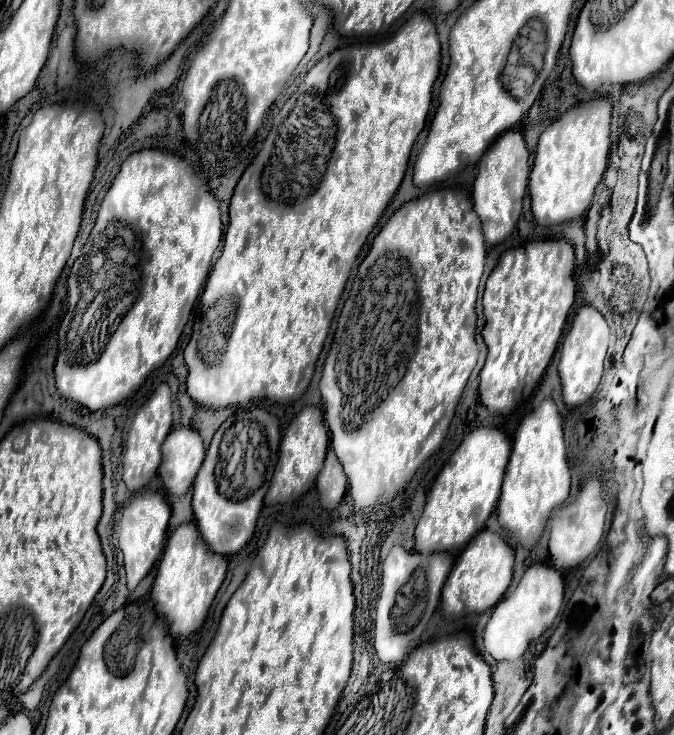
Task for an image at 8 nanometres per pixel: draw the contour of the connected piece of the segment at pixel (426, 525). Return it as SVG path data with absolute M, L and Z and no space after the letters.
M478 427L464 437L464 441L438 473L426 497L422 517L416 525L416 551L460 553L466 543L484 529L486 519L494 511L500 497L500 485L510 457L510 447L512 443L508 435L496 427Z

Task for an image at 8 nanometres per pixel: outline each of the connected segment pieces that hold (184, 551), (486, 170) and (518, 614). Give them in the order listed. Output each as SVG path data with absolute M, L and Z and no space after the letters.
M184 523L174 529L168 537L162 559L158 563L156 579L152 585L152 601L170 625L174 635L190 635L194 633L206 619L206 613L216 597L216 591L224 583L228 561L222 555L214 555L210 547L206 547L204 539L198 533L194 523Z
M510 129L492 143L490 151L486 151L486 155L478 163L478 175L474 181L472 199L474 199L474 211L478 213L478 217L482 221L486 245L502 243L512 233L512 229L520 217L522 197L526 193L528 173L530 173L528 157L530 157L530 153L524 145L522 133L516 129Z
M534 563L526 569L514 593L506 595L494 607L494 613L484 629L484 647L496 661L516 661L524 655L530 641L538 639L556 619L564 599L562 571L548 563Z

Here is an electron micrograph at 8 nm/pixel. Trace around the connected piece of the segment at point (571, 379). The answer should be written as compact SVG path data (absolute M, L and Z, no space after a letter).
M590 305L580 307L580 311L576 313L572 321L570 331L566 333L562 341L562 349L560 349L562 355L558 363L558 373L562 381L562 397L568 407L578 407L594 395L602 377L602 363L608 351L608 341L610 341L610 331L604 317Z

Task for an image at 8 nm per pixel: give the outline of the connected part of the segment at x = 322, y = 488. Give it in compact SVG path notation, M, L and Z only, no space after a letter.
M328 449L328 453L326 453L324 467L316 479L316 489L320 495L320 503L326 509L334 509L346 493L346 475L332 449Z

